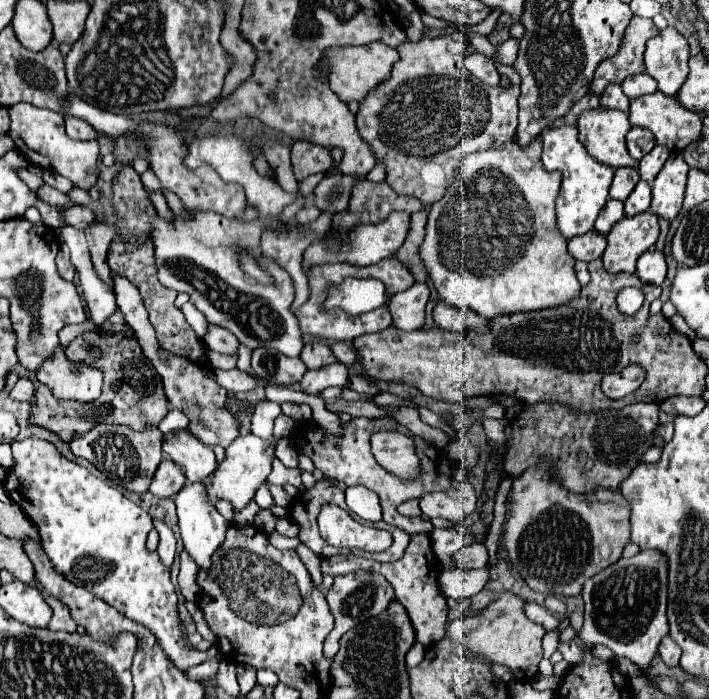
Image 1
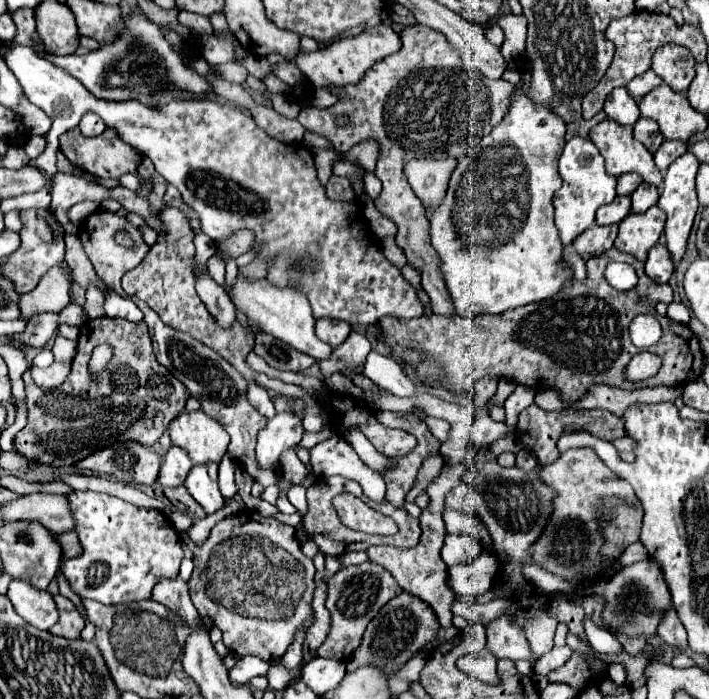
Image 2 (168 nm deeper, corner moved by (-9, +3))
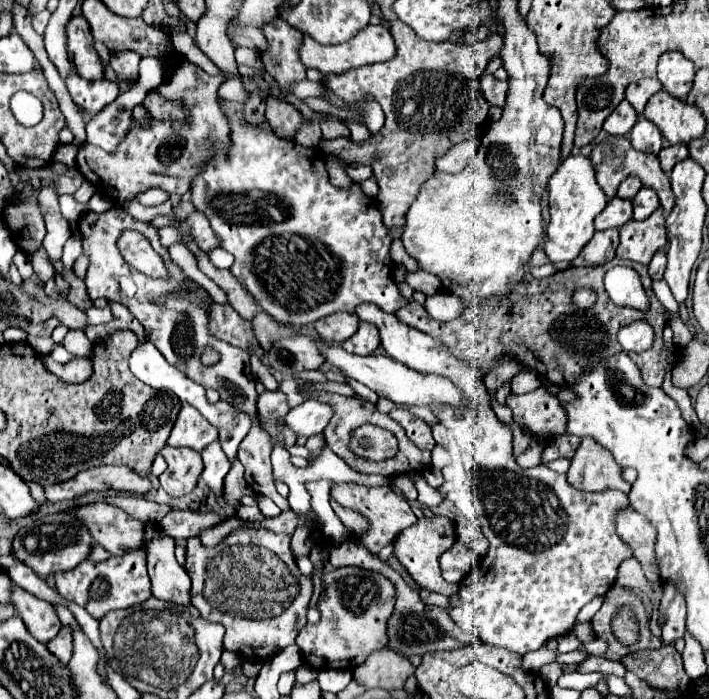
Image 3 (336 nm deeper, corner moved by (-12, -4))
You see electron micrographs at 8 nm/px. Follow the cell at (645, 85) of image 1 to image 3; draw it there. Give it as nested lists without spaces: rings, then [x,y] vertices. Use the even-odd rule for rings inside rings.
[[[640,79],[636,83],[630,83],[626,89],[626,99],[630,101],[630,105],[636,109],[638,117],[642,117],[644,105],[646,101],[660,91],[660,81],[658,79]]]

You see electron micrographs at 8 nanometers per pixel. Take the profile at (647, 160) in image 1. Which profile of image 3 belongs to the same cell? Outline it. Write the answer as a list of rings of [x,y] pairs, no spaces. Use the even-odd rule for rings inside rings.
[[[680,143],[680,145],[664,145],[662,151],[658,153],[658,157],[660,157],[662,169],[664,169],[666,173],[670,173],[672,167],[674,167],[678,161],[682,161],[682,159],[688,157],[688,147],[686,147],[684,143]]]

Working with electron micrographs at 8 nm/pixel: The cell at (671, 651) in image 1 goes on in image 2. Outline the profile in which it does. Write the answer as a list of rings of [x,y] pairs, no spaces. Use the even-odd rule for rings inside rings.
[[[671,608],[671,612],[665,612],[667,616],[661,620],[659,628],[657,628],[657,634],[659,638],[673,646],[673,648],[679,648],[679,650],[685,650],[687,648],[687,632],[681,624],[681,620],[677,620],[677,612]]]

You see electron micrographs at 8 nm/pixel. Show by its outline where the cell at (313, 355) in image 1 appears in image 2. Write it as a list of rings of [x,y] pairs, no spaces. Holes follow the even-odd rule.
[[[319,320],[317,326],[315,326],[315,332],[317,332],[317,338],[321,342],[329,344],[331,348],[337,348],[347,340],[351,326],[337,322],[337,320]]]

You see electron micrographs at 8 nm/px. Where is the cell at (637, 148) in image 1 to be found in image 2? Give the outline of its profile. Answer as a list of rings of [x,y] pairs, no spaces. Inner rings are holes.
[[[639,118],[635,124],[633,124],[633,136],[635,140],[639,140],[651,154],[657,152],[657,148],[661,146],[663,142],[663,134],[659,132],[659,126],[649,120],[649,118]]]

